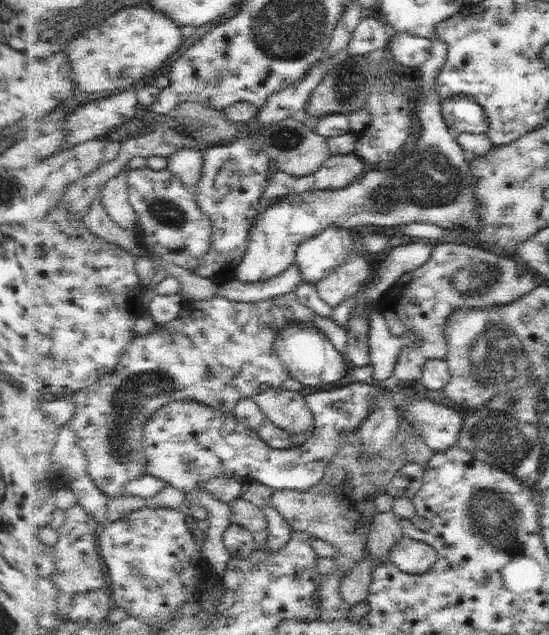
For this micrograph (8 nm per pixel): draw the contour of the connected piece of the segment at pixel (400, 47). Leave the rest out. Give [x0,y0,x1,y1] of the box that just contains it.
[388,33,435,68]

